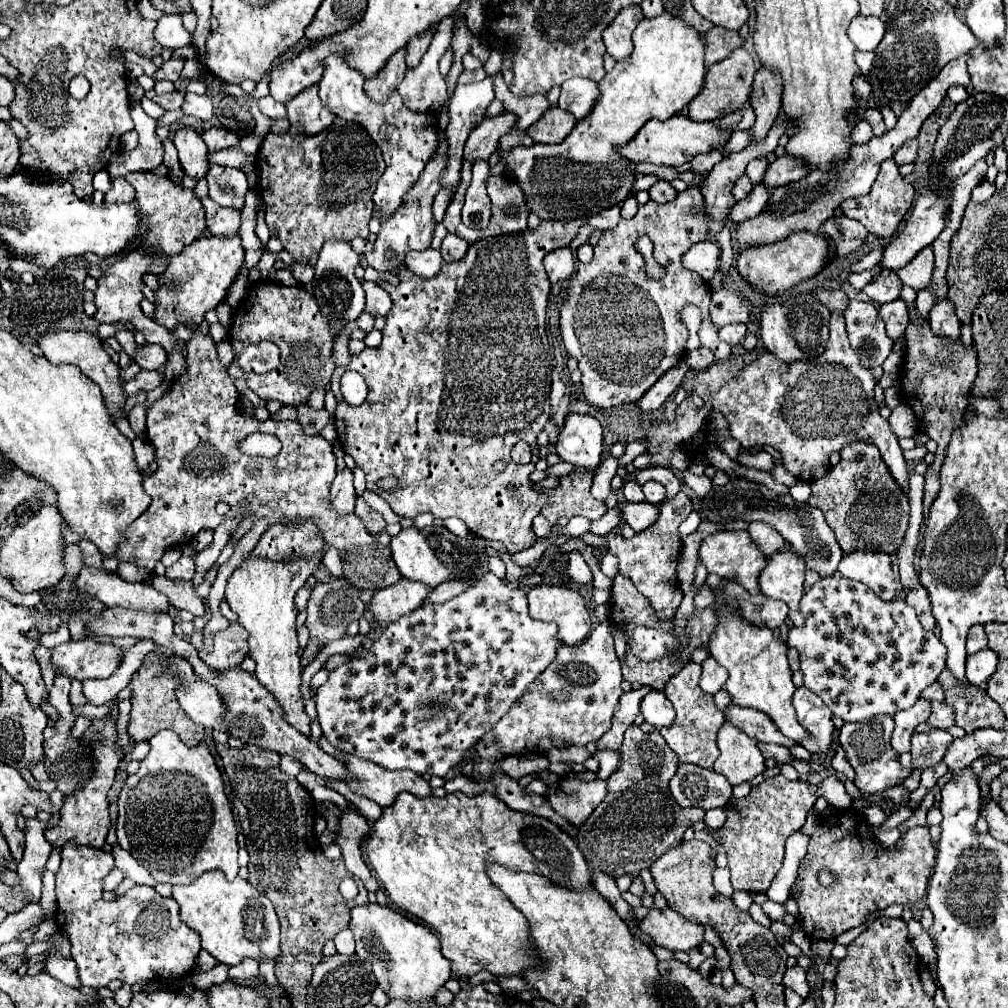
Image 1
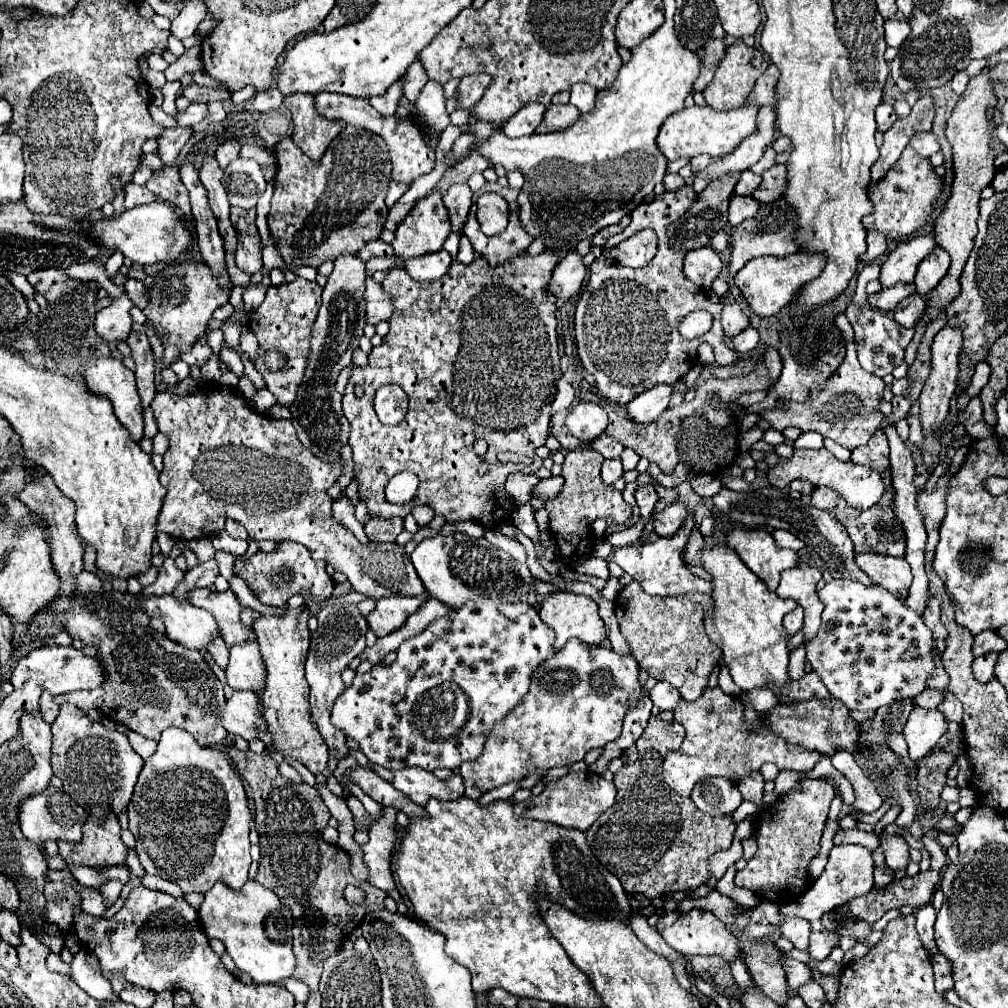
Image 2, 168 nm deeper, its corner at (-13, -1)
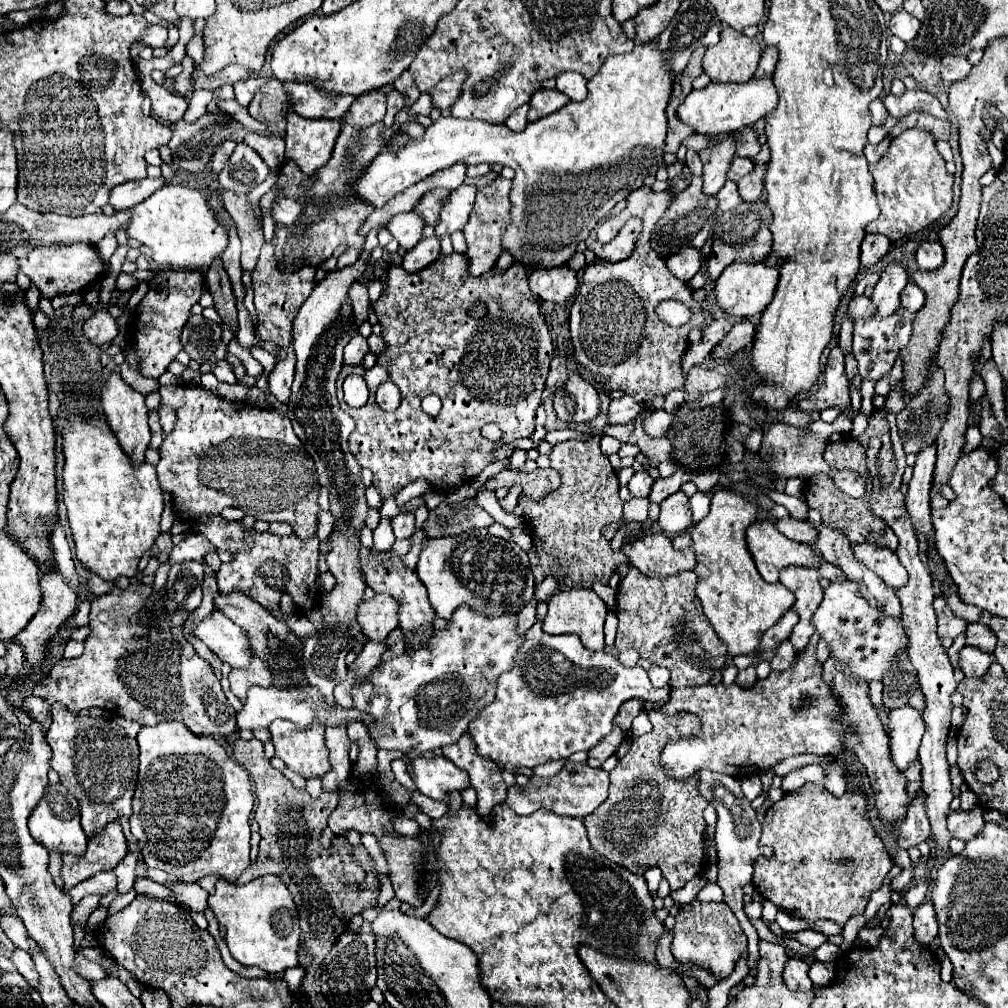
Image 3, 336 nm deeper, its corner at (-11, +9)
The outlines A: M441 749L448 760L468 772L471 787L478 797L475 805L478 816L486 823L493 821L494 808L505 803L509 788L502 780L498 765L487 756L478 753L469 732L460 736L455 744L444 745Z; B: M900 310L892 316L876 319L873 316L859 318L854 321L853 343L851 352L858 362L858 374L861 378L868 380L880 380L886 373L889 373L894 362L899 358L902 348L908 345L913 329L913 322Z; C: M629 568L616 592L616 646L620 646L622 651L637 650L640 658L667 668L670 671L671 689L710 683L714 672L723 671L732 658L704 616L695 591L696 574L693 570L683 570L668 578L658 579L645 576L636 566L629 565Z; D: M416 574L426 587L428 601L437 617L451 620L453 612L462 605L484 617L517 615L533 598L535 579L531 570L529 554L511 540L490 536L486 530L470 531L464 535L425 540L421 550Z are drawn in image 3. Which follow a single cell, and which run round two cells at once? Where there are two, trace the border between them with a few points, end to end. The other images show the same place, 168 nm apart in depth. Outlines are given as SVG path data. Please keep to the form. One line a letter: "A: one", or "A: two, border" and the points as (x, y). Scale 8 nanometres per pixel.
A: one
B: one
C: one
D: one

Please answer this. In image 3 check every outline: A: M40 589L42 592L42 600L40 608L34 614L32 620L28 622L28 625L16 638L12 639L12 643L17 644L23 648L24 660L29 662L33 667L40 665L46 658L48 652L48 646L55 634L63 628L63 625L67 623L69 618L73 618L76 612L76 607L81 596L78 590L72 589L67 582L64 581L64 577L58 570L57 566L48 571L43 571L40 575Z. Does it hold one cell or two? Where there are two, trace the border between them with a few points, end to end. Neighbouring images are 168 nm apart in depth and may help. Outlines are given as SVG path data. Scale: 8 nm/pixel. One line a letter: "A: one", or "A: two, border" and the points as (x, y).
A: one

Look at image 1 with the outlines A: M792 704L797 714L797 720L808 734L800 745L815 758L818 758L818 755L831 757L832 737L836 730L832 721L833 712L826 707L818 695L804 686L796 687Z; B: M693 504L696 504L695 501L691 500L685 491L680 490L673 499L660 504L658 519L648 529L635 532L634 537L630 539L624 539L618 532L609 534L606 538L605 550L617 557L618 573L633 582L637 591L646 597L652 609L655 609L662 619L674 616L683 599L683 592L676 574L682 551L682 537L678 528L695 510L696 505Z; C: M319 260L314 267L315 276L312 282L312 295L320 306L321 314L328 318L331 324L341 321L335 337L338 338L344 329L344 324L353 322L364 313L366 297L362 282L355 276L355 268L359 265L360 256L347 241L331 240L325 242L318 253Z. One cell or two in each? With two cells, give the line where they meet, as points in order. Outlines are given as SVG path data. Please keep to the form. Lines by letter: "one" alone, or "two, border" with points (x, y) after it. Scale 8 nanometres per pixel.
A: one
B: one
C: one

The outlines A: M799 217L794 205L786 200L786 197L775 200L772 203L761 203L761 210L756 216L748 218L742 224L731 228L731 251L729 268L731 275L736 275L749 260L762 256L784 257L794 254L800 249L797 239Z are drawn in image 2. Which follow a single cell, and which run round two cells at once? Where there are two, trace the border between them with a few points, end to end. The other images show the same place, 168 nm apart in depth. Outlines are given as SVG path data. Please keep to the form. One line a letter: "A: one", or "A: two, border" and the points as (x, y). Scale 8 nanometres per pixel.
A: one

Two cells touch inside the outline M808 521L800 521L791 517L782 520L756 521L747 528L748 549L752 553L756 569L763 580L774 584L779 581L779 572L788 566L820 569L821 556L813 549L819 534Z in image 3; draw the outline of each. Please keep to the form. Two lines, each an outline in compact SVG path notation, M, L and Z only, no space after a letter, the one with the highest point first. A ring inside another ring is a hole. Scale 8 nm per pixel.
M791 517L778 519L774 521L777 530L781 534L784 534L786 538L790 538L795 542L801 542L803 544L809 544L813 547L819 534L817 530L808 521L800 521Z
M774 520L756 521L747 528L748 549L752 553L756 569L763 580L774 584L779 581L779 572L788 566L800 566L804 568L820 569L821 556L817 554L809 544L795 542L786 538L777 530Z

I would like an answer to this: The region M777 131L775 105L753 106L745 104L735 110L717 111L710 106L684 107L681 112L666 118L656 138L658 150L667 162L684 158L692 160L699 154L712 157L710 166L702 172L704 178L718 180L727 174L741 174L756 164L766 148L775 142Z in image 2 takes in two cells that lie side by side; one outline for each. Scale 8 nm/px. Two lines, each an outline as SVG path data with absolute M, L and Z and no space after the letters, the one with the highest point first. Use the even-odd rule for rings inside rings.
M751 104L727 111L711 110L708 105L684 107L681 112L670 115L662 123L656 138L658 150L667 162L678 160L678 158L692 160L699 154L725 157L737 150L744 138L750 137L750 134L756 130L758 110L759 106Z
M775 105L761 106L757 113L756 130L750 137L744 138L737 150L725 155L725 157L712 157L710 166L702 172L704 178L718 180L727 174L741 174L756 164L766 148L775 142L777 131Z

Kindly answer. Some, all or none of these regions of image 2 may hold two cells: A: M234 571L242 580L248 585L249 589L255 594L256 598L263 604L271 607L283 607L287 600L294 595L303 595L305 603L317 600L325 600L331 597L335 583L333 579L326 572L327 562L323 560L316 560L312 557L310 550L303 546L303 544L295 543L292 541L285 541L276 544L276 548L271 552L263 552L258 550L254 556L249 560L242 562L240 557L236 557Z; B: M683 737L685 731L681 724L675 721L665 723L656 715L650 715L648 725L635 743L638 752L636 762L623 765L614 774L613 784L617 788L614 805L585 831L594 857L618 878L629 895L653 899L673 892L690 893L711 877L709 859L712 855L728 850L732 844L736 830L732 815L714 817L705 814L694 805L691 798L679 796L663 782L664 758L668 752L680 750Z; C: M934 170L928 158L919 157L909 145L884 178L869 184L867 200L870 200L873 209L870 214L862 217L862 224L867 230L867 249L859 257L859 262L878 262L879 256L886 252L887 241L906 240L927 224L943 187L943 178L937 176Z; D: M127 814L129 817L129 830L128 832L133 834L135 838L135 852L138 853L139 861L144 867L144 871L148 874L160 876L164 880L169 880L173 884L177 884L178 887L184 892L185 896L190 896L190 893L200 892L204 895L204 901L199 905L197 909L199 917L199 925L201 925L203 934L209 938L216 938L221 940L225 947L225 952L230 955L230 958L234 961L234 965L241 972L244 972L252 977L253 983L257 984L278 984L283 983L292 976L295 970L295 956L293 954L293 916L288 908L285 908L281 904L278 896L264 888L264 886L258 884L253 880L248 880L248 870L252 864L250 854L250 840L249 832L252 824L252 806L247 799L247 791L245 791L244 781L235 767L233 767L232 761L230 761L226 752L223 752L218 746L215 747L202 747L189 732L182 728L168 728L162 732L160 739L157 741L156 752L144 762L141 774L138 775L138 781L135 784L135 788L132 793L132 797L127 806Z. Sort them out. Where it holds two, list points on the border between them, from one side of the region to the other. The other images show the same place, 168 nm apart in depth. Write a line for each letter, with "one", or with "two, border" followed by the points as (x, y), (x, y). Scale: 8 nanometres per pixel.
A: one
B: one
C: two, border (867, 231), (876, 229), (887, 240)
D: two, border (248, 881), (240, 889), (233, 889), (223, 881), (218, 880), (203, 894)

